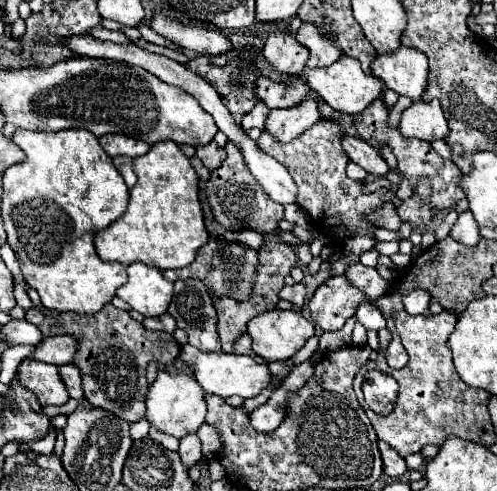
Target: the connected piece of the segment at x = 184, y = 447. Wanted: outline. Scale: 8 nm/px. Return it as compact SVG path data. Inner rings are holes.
M190 433L190 435L182 437L178 453L180 453L182 463L186 463L188 467L192 467L194 463L198 463L202 459L202 441L198 439L198 435Z

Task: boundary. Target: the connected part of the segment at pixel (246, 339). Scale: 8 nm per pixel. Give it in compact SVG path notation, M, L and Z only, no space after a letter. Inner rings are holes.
M242 333L238 339L236 339L236 343L234 343L234 353L238 353L238 355L250 355L252 359L260 359L254 351L252 351L252 337L248 335L248 333Z

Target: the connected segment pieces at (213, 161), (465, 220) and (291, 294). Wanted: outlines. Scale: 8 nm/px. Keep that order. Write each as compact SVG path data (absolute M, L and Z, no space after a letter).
M210 141L206 145L198 145L196 147L196 155L200 157L200 161L204 163L204 167L208 171L214 171L222 165L222 161L226 159L226 151L222 147L216 145L216 141Z
M472 211L460 213L458 221L454 223L454 227L450 231L450 237L454 237L462 245L470 245L470 247L478 245L478 241L480 241L480 229L478 229L478 223L476 223Z
M304 283L284 285L280 291L280 299L286 299L286 301L294 303L296 307L302 307L306 303L306 285Z

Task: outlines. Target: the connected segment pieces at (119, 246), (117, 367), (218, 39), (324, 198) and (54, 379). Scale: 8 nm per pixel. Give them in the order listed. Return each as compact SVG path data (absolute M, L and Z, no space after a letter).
M158 141L150 147L150 151L142 157L134 159L134 171L138 175L138 183L130 191L128 211L108 225L104 231L98 231L94 237L96 251L102 261L118 261L122 265L130 265L134 261L142 261L146 265L154 265L158 269L180 269L188 267L202 245L208 243L210 235L204 225L204 213L198 195L198 173L192 167L190 159L182 153L182 149L172 141Z
M106 303L106 307L102 307L100 311L92 313L92 315L82 315L82 313L60 313L58 317L46 317L42 315L36 307L32 307L30 311L26 311L26 319L30 323L34 323L40 331L44 331L44 337L52 337L52 335L78 335L80 345L78 345L78 355L74 359L74 365L82 371L82 387L86 391L86 399L100 407L106 409L114 415L118 415L120 419L126 419L130 423L140 421L146 415L146 393L148 393L148 383L146 383L146 367L150 361L158 361L158 363L172 363L178 355L180 355L180 345L176 343L176 339L166 333L166 331L146 331L142 327L142 323L134 321L126 311L116 309L112 303Z
M166 11L154 13L148 25L160 37L176 43L182 49L196 51L200 55L222 55L232 49L232 43L222 33L212 31L208 27L184 25L182 21L168 17Z
M330 119L318 121L314 127L306 129L302 135L292 139L290 143L282 143L274 139L268 131L262 131L258 147L272 155L276 161L280 161L292 175L292 179L298 185L298 195L296 203L308 213L312 219L312 225L320 231L332 231L332 229L342 229L348 233L348 237L340 239L340 257L330 263L330 275L344 275L348 265L358 265L360 255L370 251L378 239L374 237L374 231L378 229L376 225L370 223L370 215L378 211L384 205L384 197L388 193L386 187L380 187L372 193L362 193L362 187L366 185L364 181L354 181L346 175L346 165L348 165L348 155L342 149L342 137L346 133L340 129L338 123Z
M22 359L18 365L18 381L26 389L30 389L42 407L46 405L64 405L70 395L58 373L56 365L48 365L36 359Z

